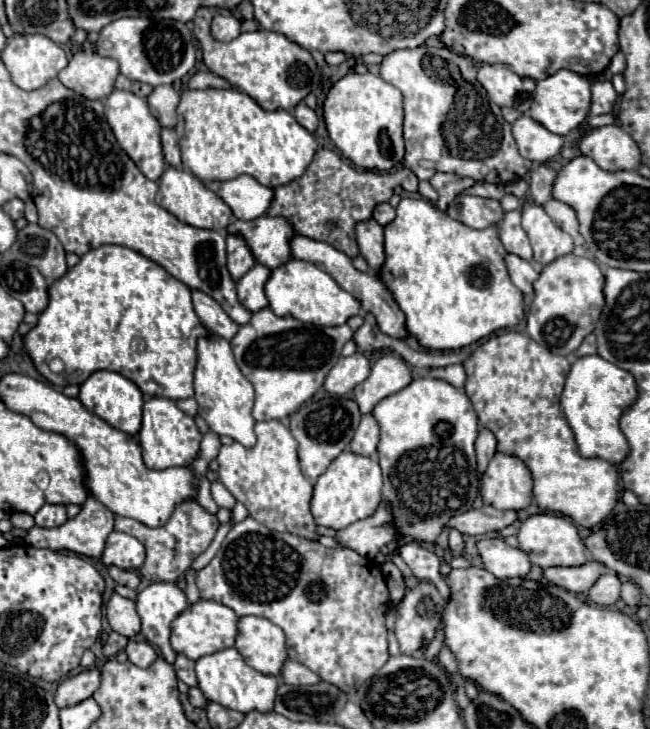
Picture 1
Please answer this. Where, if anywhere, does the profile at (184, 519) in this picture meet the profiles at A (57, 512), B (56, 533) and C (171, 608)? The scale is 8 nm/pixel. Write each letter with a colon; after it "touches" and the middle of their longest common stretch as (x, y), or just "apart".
A: apart
B: touches (113, 522)
C: touches (161, 581)

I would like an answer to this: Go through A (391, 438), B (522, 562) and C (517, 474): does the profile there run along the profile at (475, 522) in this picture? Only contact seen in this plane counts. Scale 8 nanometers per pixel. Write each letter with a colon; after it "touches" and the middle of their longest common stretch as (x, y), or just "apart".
A: touches (459, 513)
B: touches (488, 535)
C: touches (498, 507)

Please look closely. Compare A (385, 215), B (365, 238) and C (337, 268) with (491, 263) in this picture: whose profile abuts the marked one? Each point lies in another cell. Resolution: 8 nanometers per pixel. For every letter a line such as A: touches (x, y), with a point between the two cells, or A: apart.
A: touches (392, 219)
B: touches (383, 250)
C: touches (395, 303)

